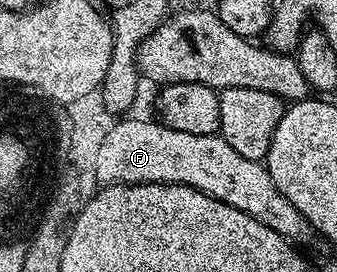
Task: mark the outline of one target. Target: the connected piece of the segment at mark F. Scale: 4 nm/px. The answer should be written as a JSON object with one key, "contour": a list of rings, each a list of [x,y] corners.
{"contour":[[[132,117],[121,118],[124,119],[121,123],[120,120],[113,122],[112,128],[102,141],[102,147],[98,152],[97,184],[177,183],[186,185],[222,201],[226,205],[234,205],[234,209],[242,209],[242,213],[262,221],[262,225],[274,229],[274,233],[278,233],[293,245],[308,243],[311,239],[317,238],[317,233],[310,225],[310,221],[306,221],[306,217],[302,217],[302,213],[298,213],[298,209],[294,209],[294,205],[290,205],[290,201],[286,201],[286,197],[282,197],[278,185],[274,185],[267,166],[261,160],[242,157],[242,153],[230,149],[230,145],[219,134],[178,133],[151,118],[149,118],[150,120],[128,118]]]}

